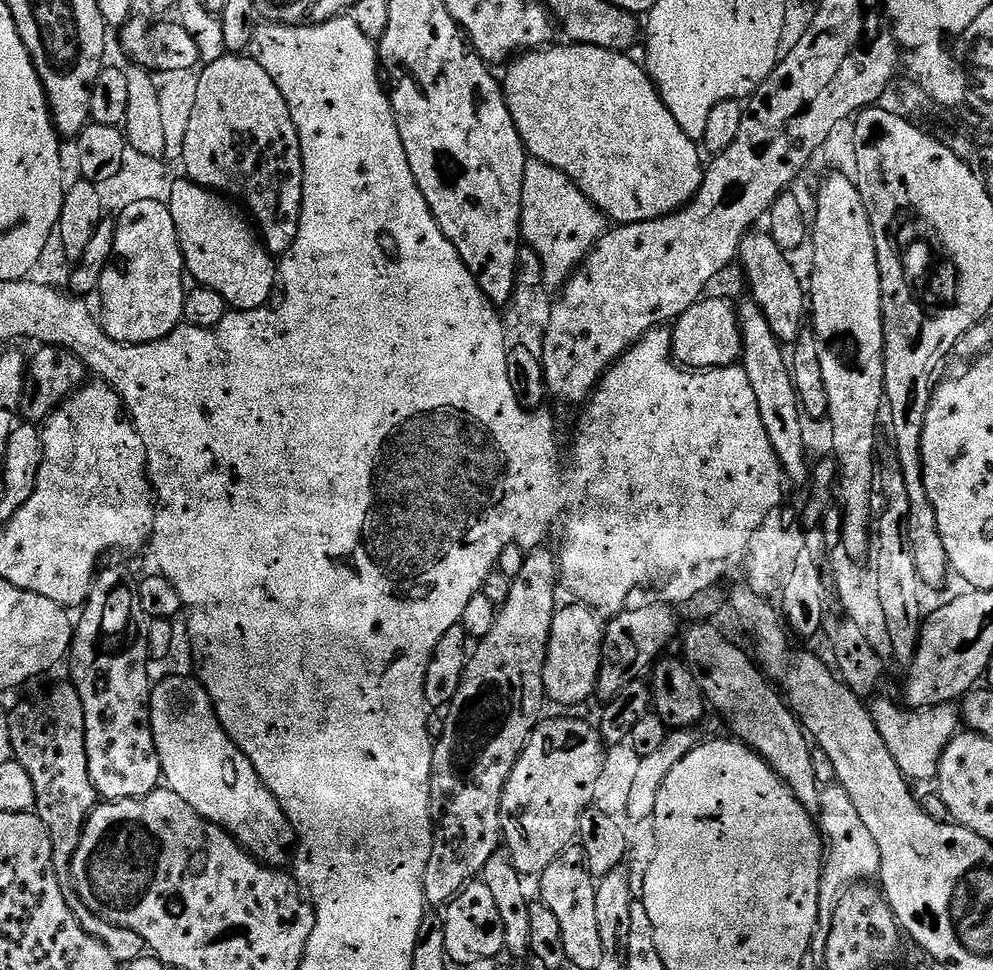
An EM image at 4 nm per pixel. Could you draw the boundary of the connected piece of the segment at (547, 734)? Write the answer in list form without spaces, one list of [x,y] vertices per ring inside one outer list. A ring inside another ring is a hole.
[[[578,718],[548,719],[536,725],[506,782],[500,803],[502,832],[513,840],[512,861],[525,878],[539,877],[550,862],[573,847],[583,812],[597,799],[605,767],[606,745],[593,723]]]

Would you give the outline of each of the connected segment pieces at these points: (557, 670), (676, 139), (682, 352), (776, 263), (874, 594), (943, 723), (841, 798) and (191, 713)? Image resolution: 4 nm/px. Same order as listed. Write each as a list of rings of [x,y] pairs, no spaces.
[[[572,602],[569,608],[561,607],[550,626],[548,653],[544,663],[544,690],[549,701],[556,704],[580,704],[583,700],[593,699],[599,682],[600,660],[603,654],[604,631],[602,620],[593,609]]]
[[[564,42],[561,48],[557,46],[548,46],[543,50],[533,50],[523,53],[519,58],[511,61],[510,67],[514,71],[520,72],[520,76],[524,79],[524,100],[528,103],[528,132],[523,133],[524,147],[531,159],[541,160],[543,164],[549,164],[552,168],[562,170],[562,174],[566,174],[573,182],[582,190],[584,197],[593,204],[594,207],[600,209],[609,221],[615,222],[617,225],[622,224],[641,224],[647,220],[657,220],[663,216],[669,216],[670,213],[676,212],[684,207],[695,198],[698,190],[704,181],[705,161],[700,161],[700,152],[702,148],[697,141],[688,137],[686,130],[682,130],[682,126],[678,126],[678,122],[674,122],[674,114],[670,114],[670,110],[666,110],[666,106],[662,102],[660,92],[656,89],[652,79],[643,67],[640,68],[631,60],[631,55],[622,52],[611,52],[605,48],[599,48],[593,44],[577,44],[575,42]]]
[[[724,298],[701,299],[683,312],[672,326],[672,356],[685,369],[709,371],[713,368],[733,367],[743,355],[741,322],[735,303]]]
[[[764,230],[756,231],[749,231],[740,243],[738,264],[744,267],[744,276],[752,287],[751,301],[764,311],[780,343],[792,346],[806,324],[806,288],[800,285],[800,276],[788,261],[791,259],[781,250],[778,242],[774,242],[772,235]]]
[[[831,506],[822,518],[821,527],[824,531],[825,544],[828,552],[828,565],[834,576],[834,586],[838,598],[846,610],[845,615],[858,626],[866,642],[873,647],[874,652],[883,660],[893,657],[893,643],[890,639],[890,630],[887,629],[886,614],[883,613],[882,602],[878,599],[878,588],[876,587],[875,573],[868,567],[864,567],[859,561],[853,560],[843,546],[841,532],[844,529],[843,509]]]
[[[892,700],[871,701],[872,721],[876,723],[878,734],[882,734],[882,742],[886,742],[886,750],[890,750],[894,762],[898,762],[902,774],[907,776],[909,781],[935,781],[942,754],[961,727],[961,717],[958,715],[957,709],[955,712],[952,704],[938,704],[935,708],[923,710],[901,708],[896,708],[896,704]]]
[[[838,783],[827,785],[821,791],[818,824],[827,838],[828,851],[825,855],[822,882],[819,884],[819,920],[812,939],[812,952],[822,954],[829,940],[834,910],[837,909],[841,894],[853,884],[875,877],[880,871],[880,855],[878,842],[867,829],[866,822],[862,822],[850,794],[846,794],[846,790]]]
[[[168,676],[161,684],[157,683],[152,689],[150,722],[160,759],[162,780],[166,787],[174,794],[178,794],[178,798],[186,798],[186,802],[194,806],[199,816],[218,825],[219,828],[225,828],[257,857],[263,858],[269,865],[279,865],[280,848],[288,848],[291,844],[293,847],[298,840],[296,833],[292,831],[292,823],[288,821],[288,816],[282,810],[278,798],[264,784],[250,758],[246,758],[239,744],[232,741],[230,734],[226,734],[226,730],[216,717],[216,705],[199,679]]]

